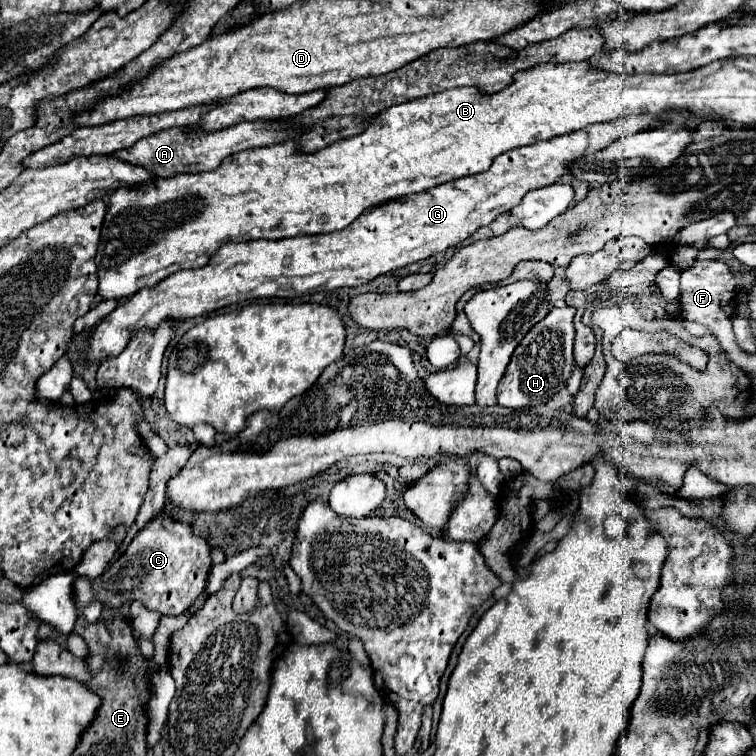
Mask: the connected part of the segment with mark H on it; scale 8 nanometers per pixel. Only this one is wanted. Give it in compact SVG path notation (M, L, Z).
M552 308L548 316L538 324L534 324L530 332L522 338L498 384L500 406L526 408L548 404L566 386L566 380L572 376L574 370L574 356L572 356L574 312L576 312L574 308Z

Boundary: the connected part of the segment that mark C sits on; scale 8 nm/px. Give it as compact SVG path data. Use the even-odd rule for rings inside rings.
M160 514L154 518L146 530L140 530L136 538L128 544L126 552L96 580L78 576L74 582L74 602L78 610L90 606L92 602L102 602L104 606L118 608L128 600L140 600L148 608L160 614L178 616L184 614L190 602L206 588L206 576L210 570L210 546L202 536L196 536L190 526Z

